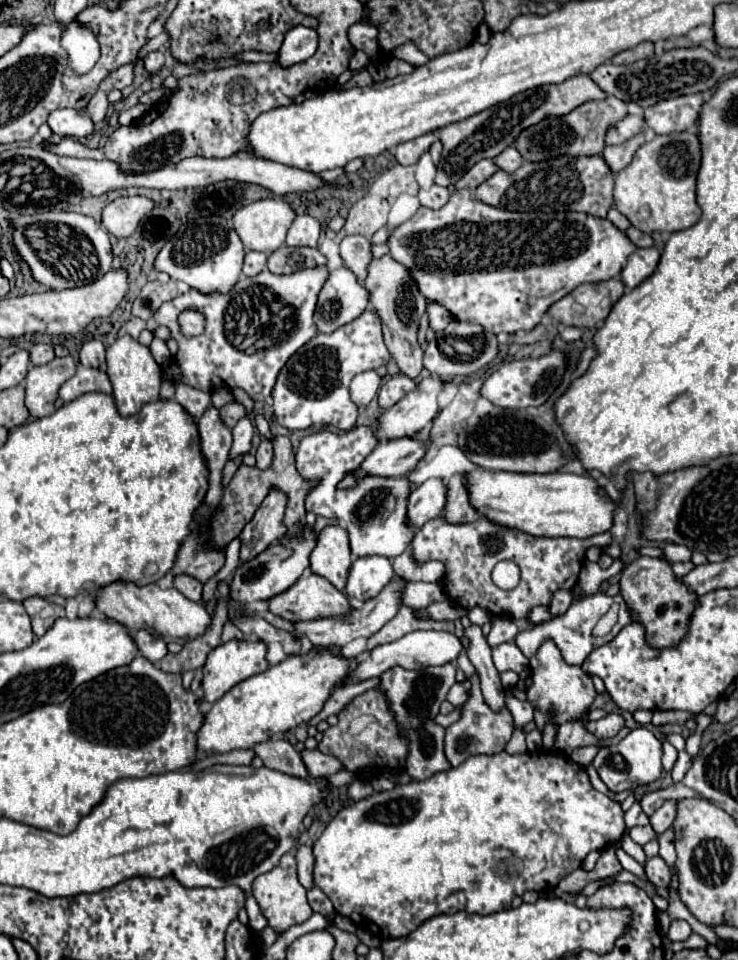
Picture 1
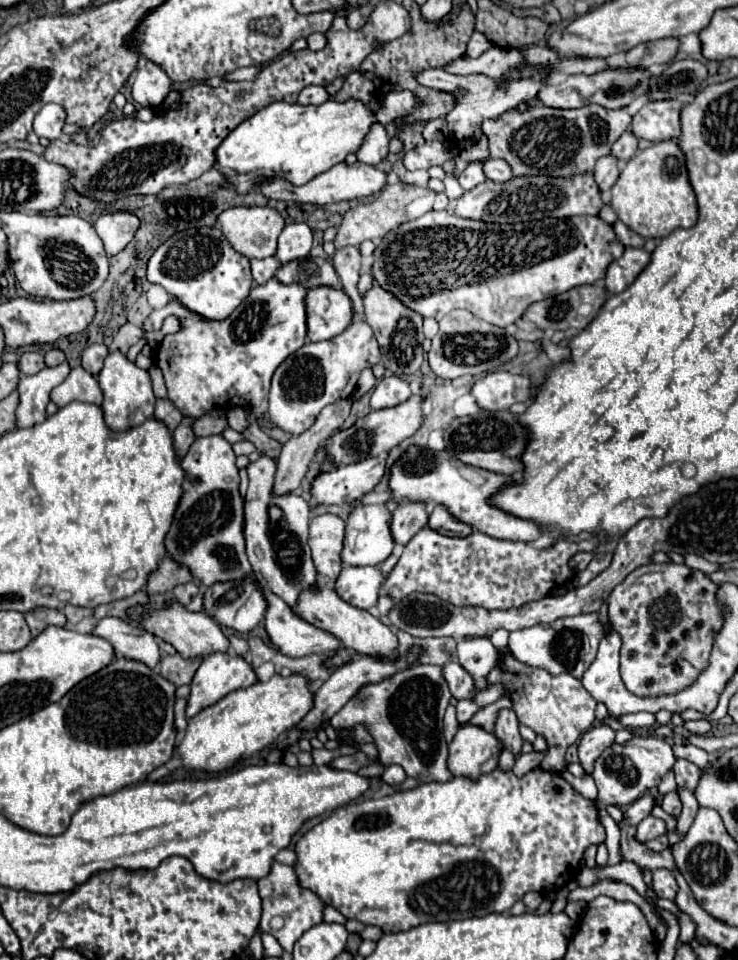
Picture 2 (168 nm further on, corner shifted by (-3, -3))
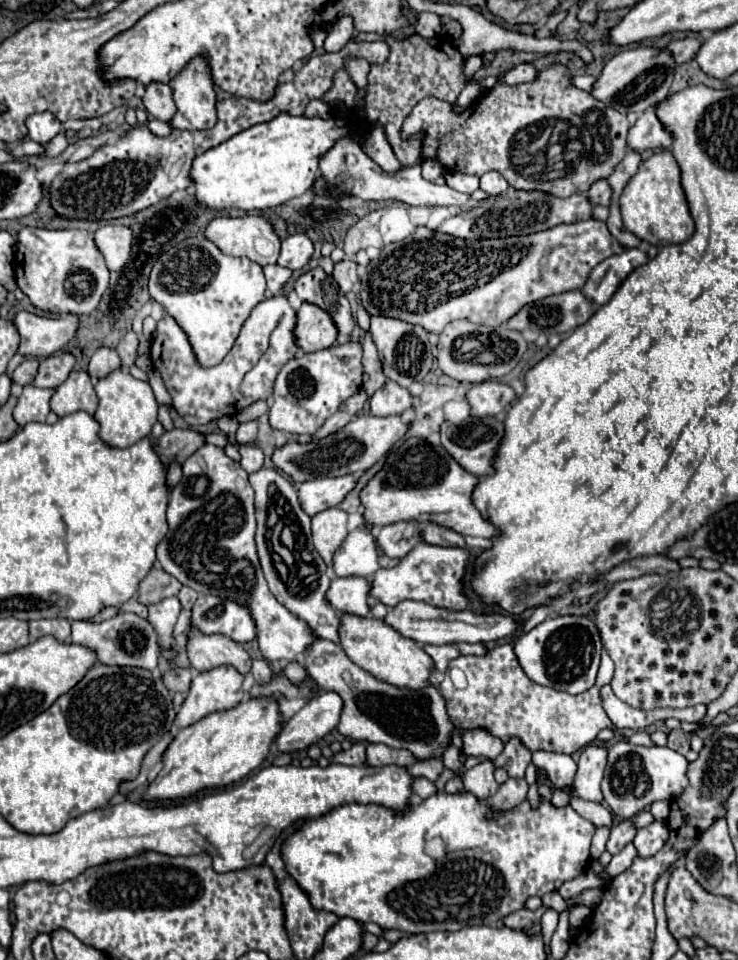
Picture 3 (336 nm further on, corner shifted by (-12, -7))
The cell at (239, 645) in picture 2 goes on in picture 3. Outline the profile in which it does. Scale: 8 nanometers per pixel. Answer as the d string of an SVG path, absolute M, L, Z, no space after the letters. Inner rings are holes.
M256 659L256 661L252 663L252 675L254 675L254 679L256 679L258 685L268 685L270 679L272 679L272 671L270 671L270 667L266 665L264 659Z

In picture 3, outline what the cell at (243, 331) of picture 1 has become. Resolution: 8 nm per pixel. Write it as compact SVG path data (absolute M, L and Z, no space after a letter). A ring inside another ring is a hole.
M282 295L258 303L244 321L234 347L222 359L222 363L202 369L194 359L194 351L186 339L186 333L178 327L178 323L174 323L174 319L162 317L156 327L150 357L154 369L160 373L168 393L172 395L178 415L188 425L204 425L226 415L236 415L258 399L268 399L272 395L278 371L298 353L292 333L294 319L296 311Z

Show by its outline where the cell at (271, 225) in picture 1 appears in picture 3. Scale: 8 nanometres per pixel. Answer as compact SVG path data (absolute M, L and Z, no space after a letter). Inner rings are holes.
M245 215L243 217L216 217L208 223L208 227L204 229L204 237L208 241L212 241L222 253L226 255L234 255L234 257L248 257L254 263L270 265L276 263L278 253L280 253L280 239L274 233L272 225L258 217L258 215Z

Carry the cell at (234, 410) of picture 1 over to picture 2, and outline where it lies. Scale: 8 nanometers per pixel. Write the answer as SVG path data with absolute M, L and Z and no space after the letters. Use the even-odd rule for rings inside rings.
M203 415L195 421L195 435L205 437L205 435L221 435L229 427L225 417L213 417L213 415Z

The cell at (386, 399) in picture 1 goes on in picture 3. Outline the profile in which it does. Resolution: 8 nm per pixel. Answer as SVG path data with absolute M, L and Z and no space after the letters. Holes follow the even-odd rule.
M386 381L382 389L378 389L372 397L370 397L370 413L372 415L400 415L406 409L412 407L412 395L408 393L408 389L398 387L398 383L394 381Z

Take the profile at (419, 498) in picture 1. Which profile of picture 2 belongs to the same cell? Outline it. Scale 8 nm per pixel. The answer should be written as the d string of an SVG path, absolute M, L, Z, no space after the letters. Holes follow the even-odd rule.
M407 501L393 511L391 533L395 543L405 545L417 531L421 531L429 521L429 509L425 501Z

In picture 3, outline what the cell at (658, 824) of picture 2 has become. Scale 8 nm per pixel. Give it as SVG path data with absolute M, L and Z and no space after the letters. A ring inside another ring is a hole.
M654 821L648 827L638 829L632 843L634 843L636 851L638 851L638 857L652 857L664 847L666 839L668 839L666 825L660 823L660 821Z

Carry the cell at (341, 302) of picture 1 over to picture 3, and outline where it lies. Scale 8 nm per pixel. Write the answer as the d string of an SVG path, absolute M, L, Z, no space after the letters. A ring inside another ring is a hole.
M302 303L302 307L296 311L294 341L308 353L332 347L336 343L336 327L330 323L330 315L326 315L326 311L320 307Z

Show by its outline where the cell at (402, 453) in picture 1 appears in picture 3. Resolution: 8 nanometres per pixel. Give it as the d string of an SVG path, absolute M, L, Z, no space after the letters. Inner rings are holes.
M352 475L344 477L326 477L326 479L312 479L298 487L298 501L300 507L312 517L326 507L336 507L350 489L354 489L356 479Z

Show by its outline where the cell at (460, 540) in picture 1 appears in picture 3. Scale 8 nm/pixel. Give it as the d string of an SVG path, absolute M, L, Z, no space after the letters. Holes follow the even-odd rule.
M418 543L400 563L392 569L378 569L372 577L370 595L394 607L404 599L424 601L432 607L444 607L452 611L462 611L468 605L468 599L462 595L462 577L468 563L468 551L456 547L430 547L428 543Z

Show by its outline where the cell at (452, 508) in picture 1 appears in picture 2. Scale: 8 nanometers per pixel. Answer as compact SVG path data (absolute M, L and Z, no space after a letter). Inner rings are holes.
M435 505L433 511L429 515L429 527L431 529L441 531L445 535L457 535L457 537L465 537L465 535L469 535L473 531L467 523L455 519L445 505Z

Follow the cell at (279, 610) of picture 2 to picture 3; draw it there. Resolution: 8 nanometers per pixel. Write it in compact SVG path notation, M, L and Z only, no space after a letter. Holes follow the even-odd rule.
M202 445L182 465L182 481L170 493L166 515L168 533L156 547L156 559L162 569L200 595L232 599L246 607L256 623L258 647L266 661L292 661L302 655L314 635L266 587L254 543L254 489L240 463L226 457L220 447Z

